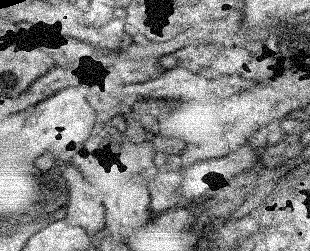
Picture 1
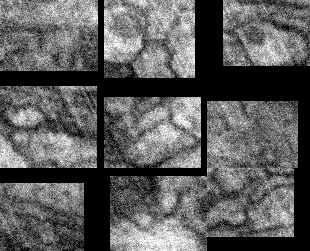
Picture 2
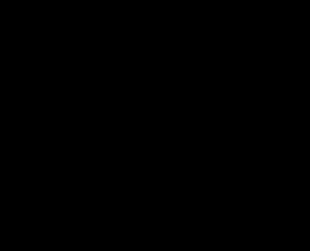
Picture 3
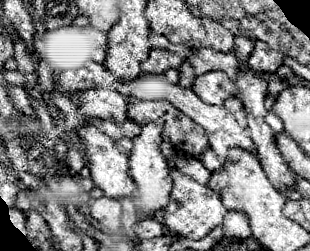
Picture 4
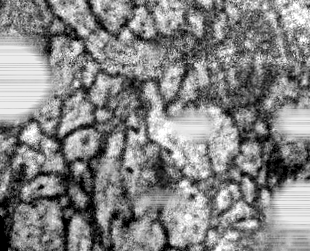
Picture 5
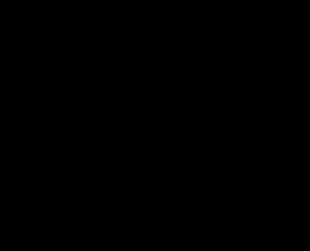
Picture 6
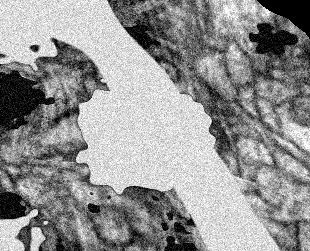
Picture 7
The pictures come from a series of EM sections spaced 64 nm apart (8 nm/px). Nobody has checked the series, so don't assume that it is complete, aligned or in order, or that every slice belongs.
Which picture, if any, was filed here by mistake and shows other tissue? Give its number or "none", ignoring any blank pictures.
none

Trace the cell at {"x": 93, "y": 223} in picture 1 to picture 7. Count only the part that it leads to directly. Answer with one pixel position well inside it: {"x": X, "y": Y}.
{"x": 252, "y": 151}

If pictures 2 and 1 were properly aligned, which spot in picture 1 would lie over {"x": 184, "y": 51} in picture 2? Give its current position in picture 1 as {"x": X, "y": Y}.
{"x": 122, "y": 211}

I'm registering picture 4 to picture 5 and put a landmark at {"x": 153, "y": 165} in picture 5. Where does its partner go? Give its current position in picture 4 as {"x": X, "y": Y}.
{"x": 183, "y": 152}

